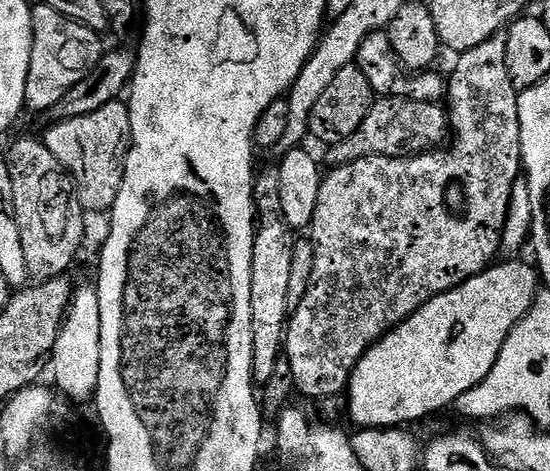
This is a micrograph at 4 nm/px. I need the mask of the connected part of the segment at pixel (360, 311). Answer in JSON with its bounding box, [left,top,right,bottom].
[284,34,523,401]

